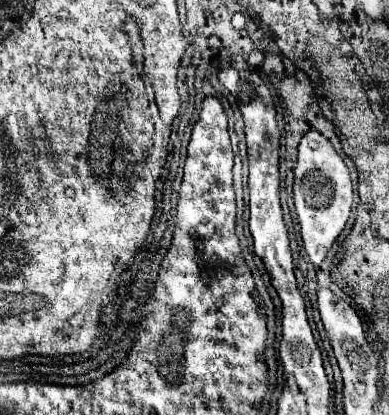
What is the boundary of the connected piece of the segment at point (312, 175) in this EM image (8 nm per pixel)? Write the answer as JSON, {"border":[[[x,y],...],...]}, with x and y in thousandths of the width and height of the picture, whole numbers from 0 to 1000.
{"border":[[[812,313],[787,318],[781,333],[771,337],[766,395],[756,405],[751,453],[756,453],[756,496],[766,516],[781,602],[802,636],[828,636],[838,607],[853,598],[853,588],[864,583],[864,573],[874,569],[874,559],[884,554],[900,525],[905,434],[874,371],[859,361],[843,333]]]}

